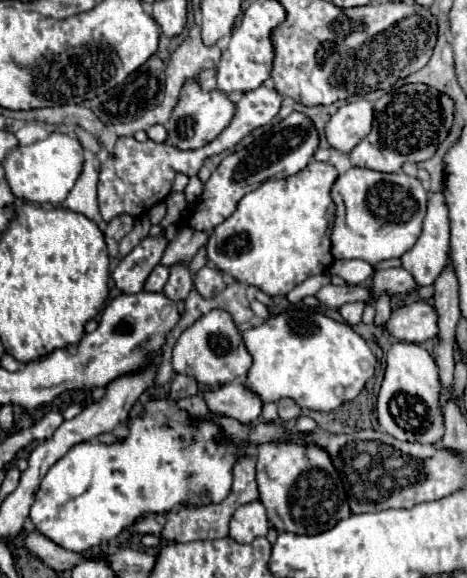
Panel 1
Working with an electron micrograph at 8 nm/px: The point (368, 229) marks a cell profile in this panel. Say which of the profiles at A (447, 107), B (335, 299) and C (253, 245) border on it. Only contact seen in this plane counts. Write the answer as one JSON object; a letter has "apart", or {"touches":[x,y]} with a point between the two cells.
{"A":{"touches":[376,169]},"B":"apart","C":{"touches":[332,219]}}

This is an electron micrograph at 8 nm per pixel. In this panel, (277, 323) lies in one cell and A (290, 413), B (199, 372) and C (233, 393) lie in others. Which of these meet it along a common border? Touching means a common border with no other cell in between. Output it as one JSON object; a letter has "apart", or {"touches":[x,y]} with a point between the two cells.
{"A":{"touches":[293,401]},"B":{"touches":[247,351]},"C":{"touches":[253,390]}}

